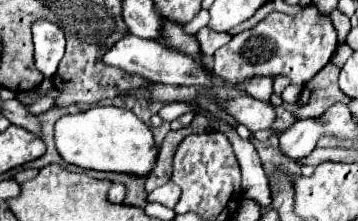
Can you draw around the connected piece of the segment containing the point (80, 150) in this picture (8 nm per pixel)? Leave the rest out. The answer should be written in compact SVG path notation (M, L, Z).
M92 107L84 113L64 115L54 127L54 137L62 159L82 169L148 177L158 157L150 125L120 107Z

